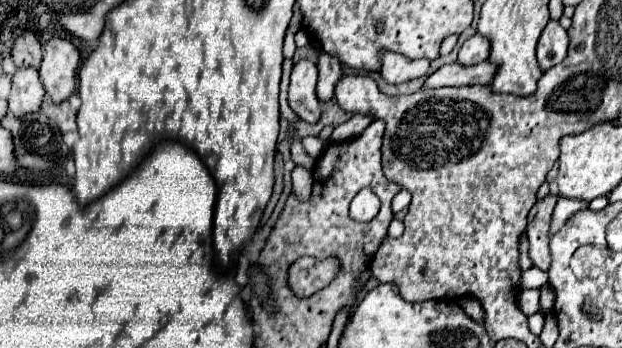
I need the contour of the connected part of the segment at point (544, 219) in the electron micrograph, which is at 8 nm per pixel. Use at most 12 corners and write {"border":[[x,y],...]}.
{"border":[[557,197],[537,201],[527,219],[533,265],[549,271],[549,227]]}

